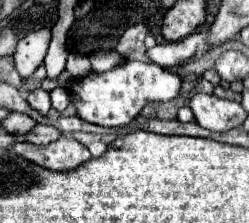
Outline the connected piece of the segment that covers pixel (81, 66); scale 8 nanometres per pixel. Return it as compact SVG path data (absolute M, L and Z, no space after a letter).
M70 54L68 56L68 62L66 62L66 70L76 78L76 76L82 76L84 72L90 70L90 60L88 56L82 56L82 54Z

